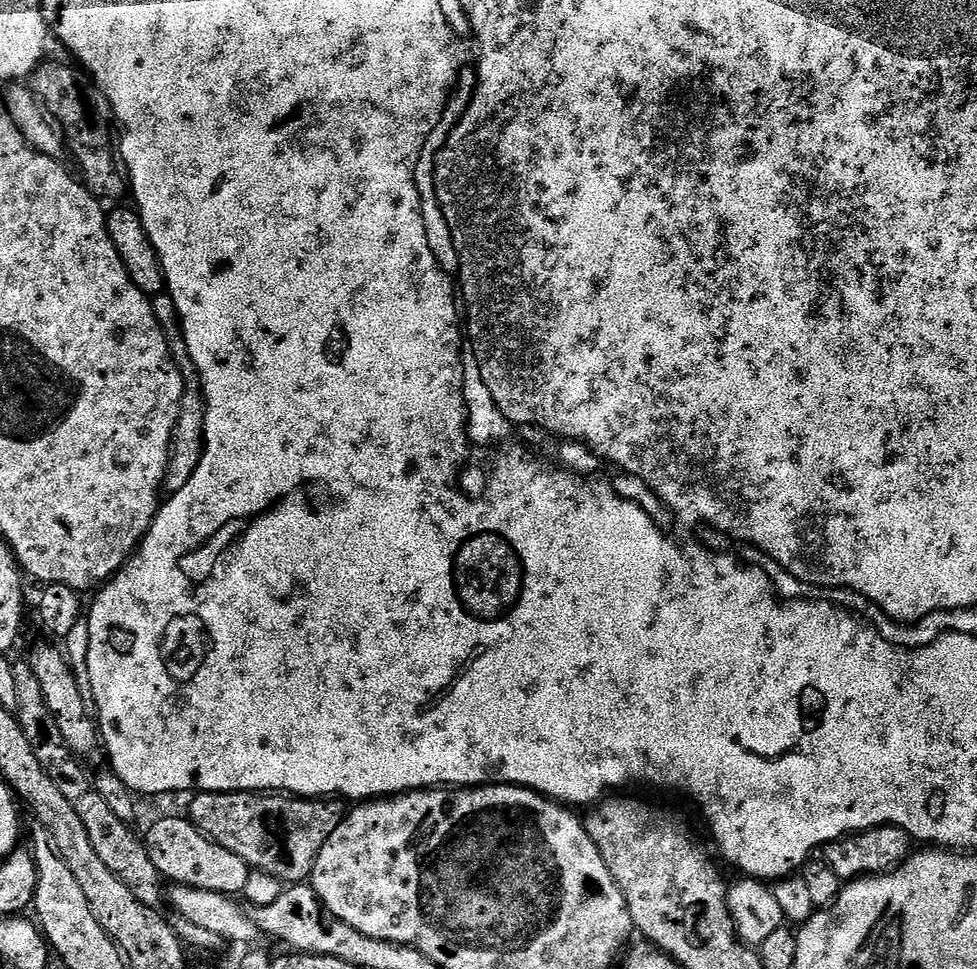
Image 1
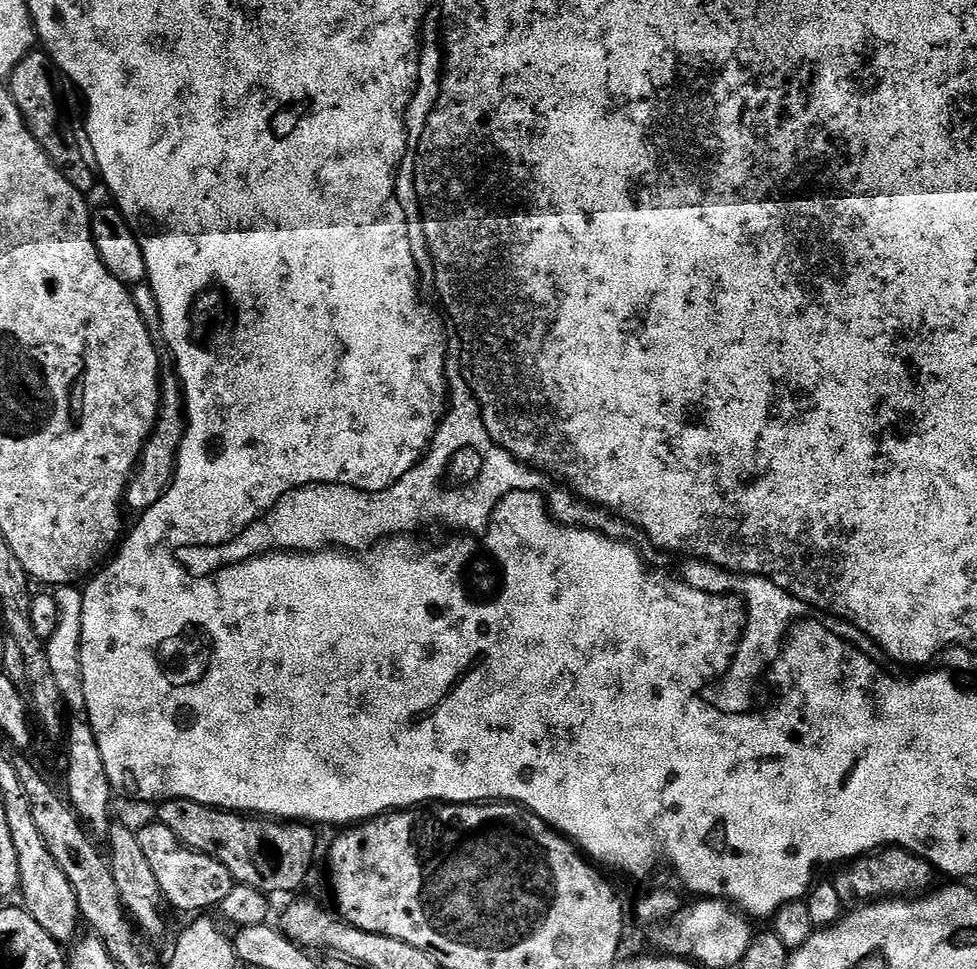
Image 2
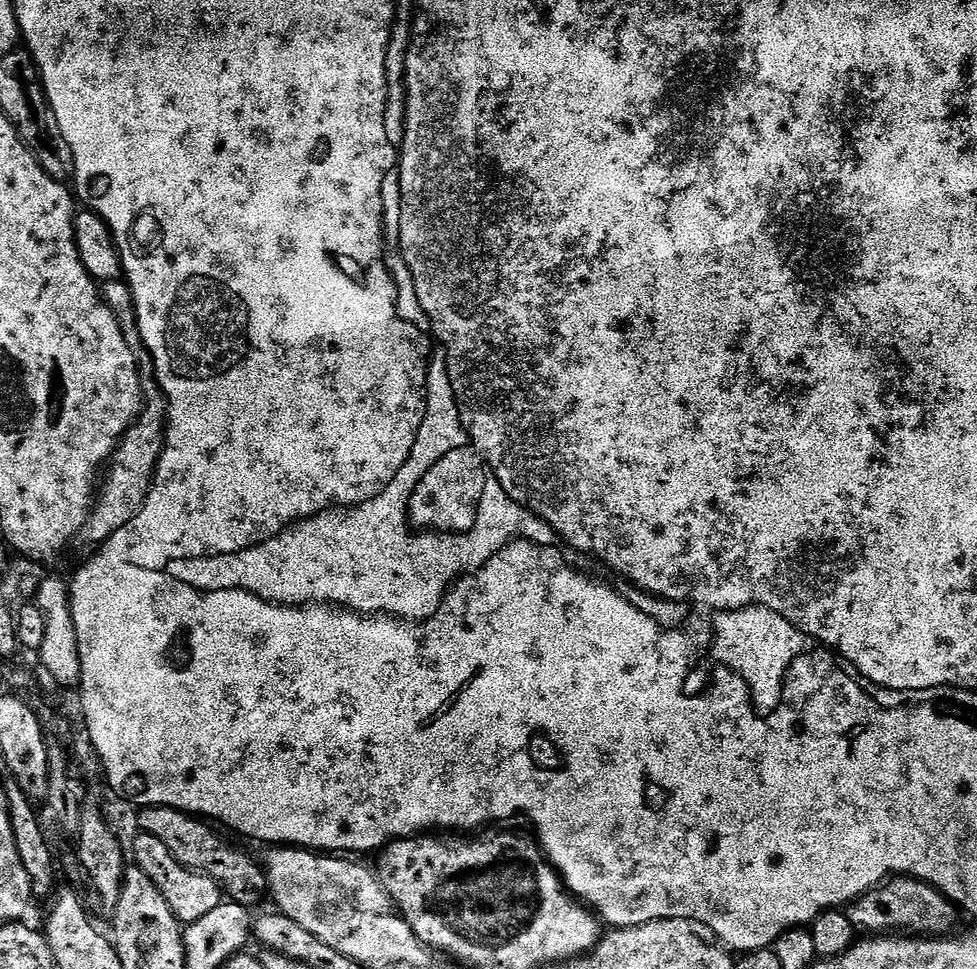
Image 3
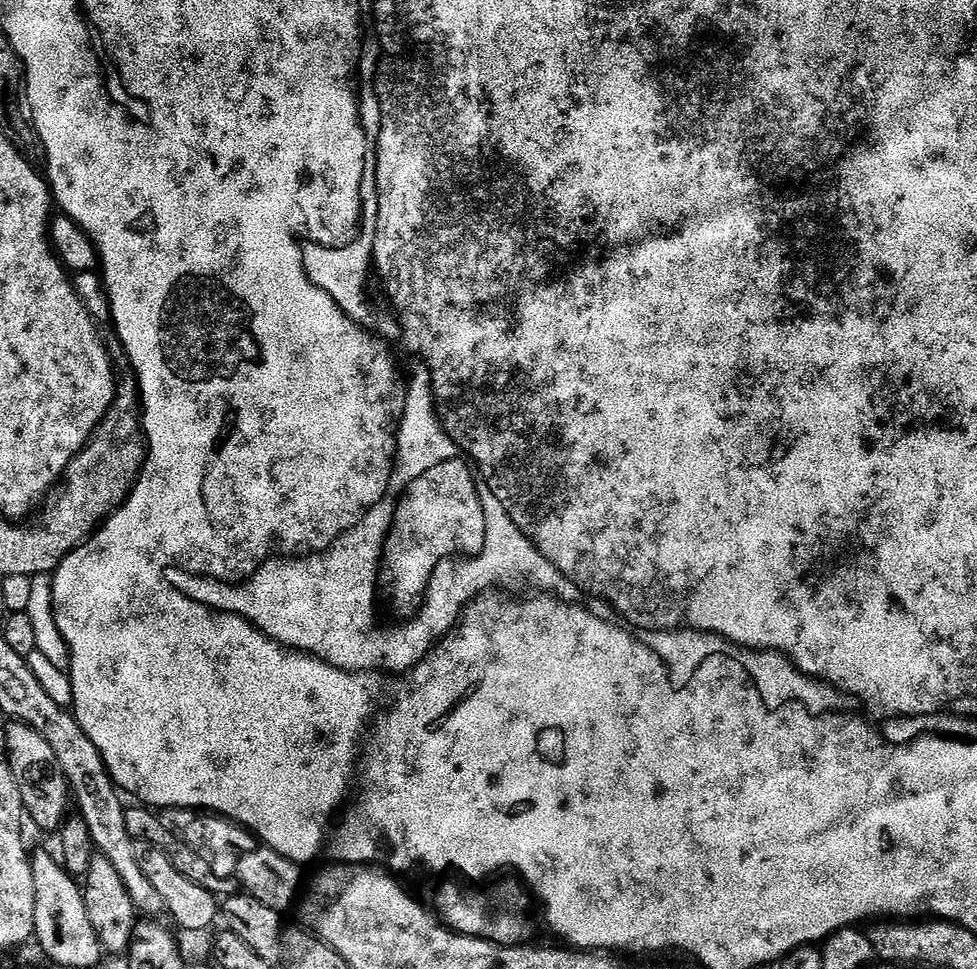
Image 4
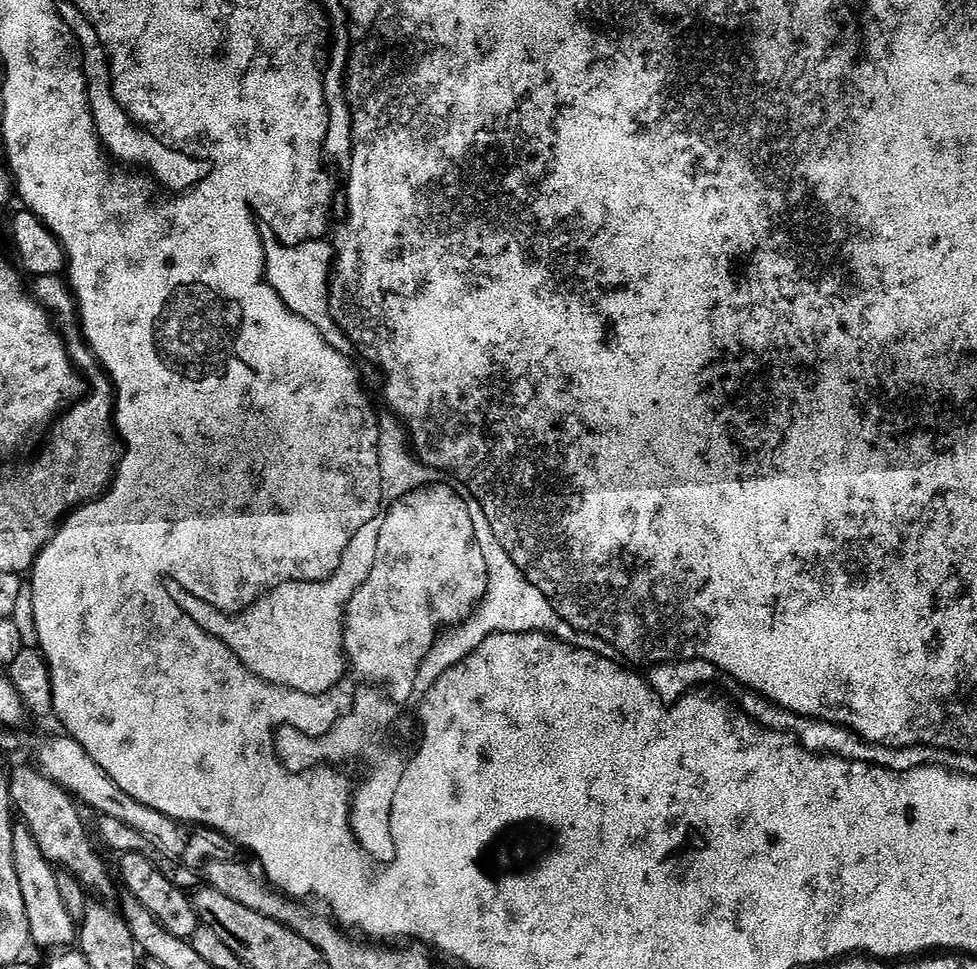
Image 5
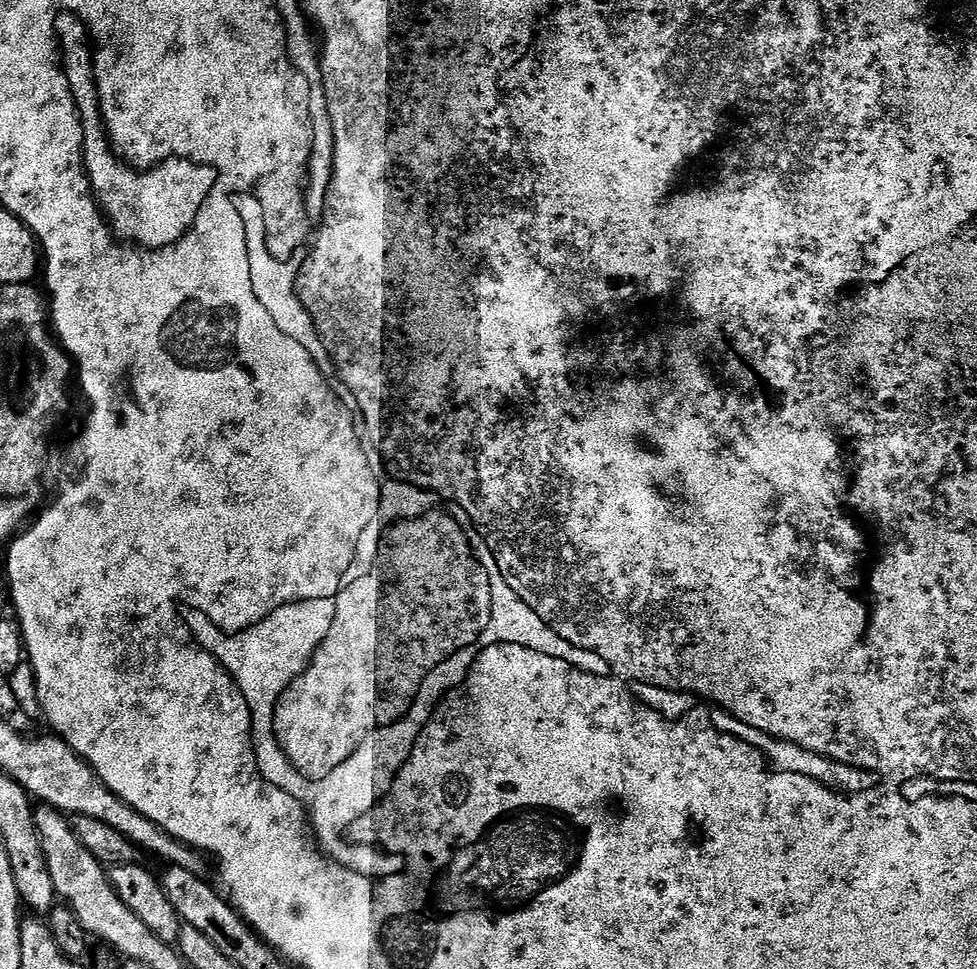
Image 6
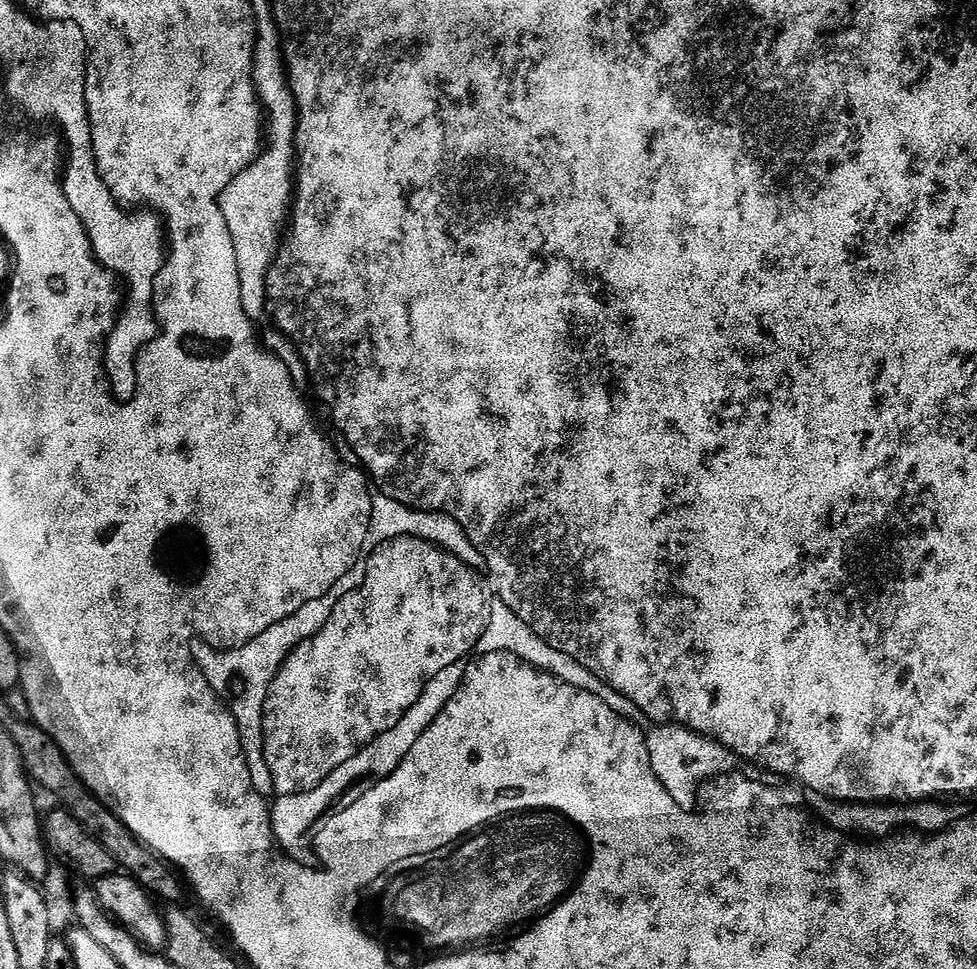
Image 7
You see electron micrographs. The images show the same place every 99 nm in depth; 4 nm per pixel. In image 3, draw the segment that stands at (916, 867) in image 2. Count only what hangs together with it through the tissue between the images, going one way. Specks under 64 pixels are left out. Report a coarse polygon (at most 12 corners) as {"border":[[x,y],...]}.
{"border":[[913,876],[847,905],[860,934],[939,938],[958,909]]}

